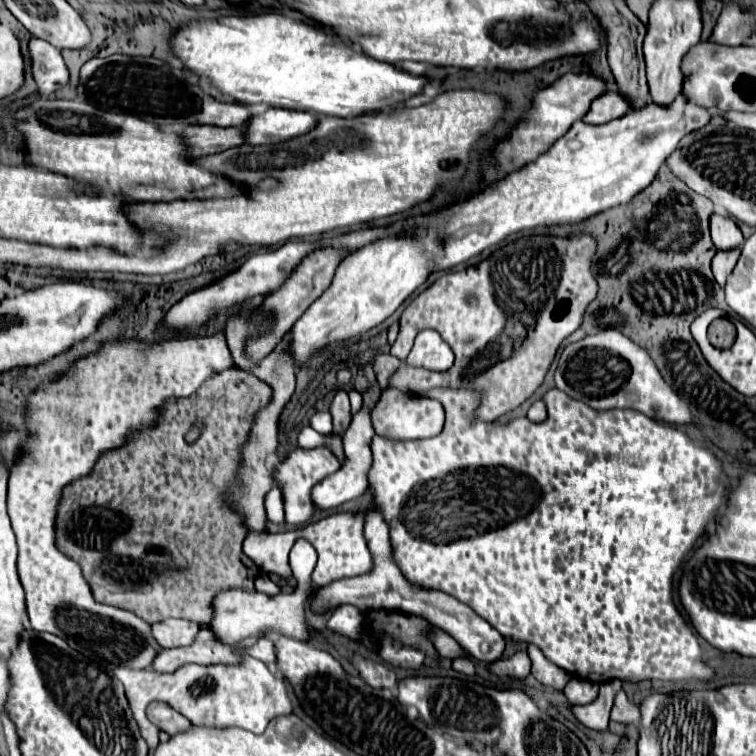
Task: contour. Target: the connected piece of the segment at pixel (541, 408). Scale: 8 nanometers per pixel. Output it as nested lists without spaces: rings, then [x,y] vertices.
[[[537,400],[527,412],[527,418],[531,422],[541,422],[541,420],[545,420],[545,416],[547,416],[547,410],[545,410],[545,404],[541,400]]]

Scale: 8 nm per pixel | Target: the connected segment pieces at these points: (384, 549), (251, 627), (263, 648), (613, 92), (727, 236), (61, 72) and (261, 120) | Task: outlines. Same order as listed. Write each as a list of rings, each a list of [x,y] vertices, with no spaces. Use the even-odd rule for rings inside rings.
[[[375,508],[363,510],[365,514],[365,540],[373,556],[373,568],[367,574],[355,576],[355,578],[343,578],[335,580],[329,586],[323,586],[315,590],[315,600],[313,600],[313,610],[323,612],[327,608],[337,608],[339,604],[353,604],[361,610],[401,610],[407,614],[417,614],[429,620],[431,624],[443,628],[449,632],[463,648],[469,652],[471,658],[481,660],[481,662],[493,662],[499,660],[499,656],[505,650],[505,640],[499,632],[495,632],[489,623],[477,616],[477,614],[457,598],[441,592],[441,590],[431,590],[431,588],[419,588],[417,584],[409,582],[397,562],[393,560],[393,548],[391,548],[391,536],[389,536],[389,524],[377,512]]]
[[[299,538],[293,544],[289,556],[289,565],[296,581],[295,592],[291,596],[265,596],[259,592],[245,592],[245,590],[219,592],[215,598],[215,618],[211,622],[211,630],[215,632],[215,636],[225,644],[235,644],[255,634],[277,634],[301,642],[313,642],[313,636],[317,632],[311,630],[304,610],[305,601],[313,593],[311,574],[315,568],[315,560],[317,560],[315,548],[305,538]]]
[[[259,638],[253,646],[243,648],[243,654],[251,656],[251,658],[257,658],[257,660],[261,660],[261,662],[265,662],[265,664],[277,662],[275,646],[273,646],[273,642],[271,642],[269,638]]]
[[[611,86],[611,88],[607,88],[605,94],[601,94],[599,98],[595,98],[591,102],[591,108],[583,116],[583,120],[589,122],[589,124],[605,124],[613,118],[623,116],[629,110],[631,110],[631,102],[627,98],[619,96],[617,86]]]
[[[719,214],[711,216],[711,238],[717,250],[733,250],[743,244],[743,234],[739,226],[731,218]]]
[[[31,38],[29,50],[33,60],[33,78],[39,84],[41,96],[51,96],[69,84],[69,70],[57,48],[39,38]]]
[[[269,108],[253,116],[245,128],[249,144],[279,144],[303,136],[315,128],[319,118],[309,112],[291,112],[285,108]]]

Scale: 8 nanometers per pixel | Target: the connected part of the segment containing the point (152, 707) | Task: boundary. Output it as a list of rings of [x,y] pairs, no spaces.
[[[153,702],[147,708],[147,716],[153,724],[157,724],[161,730],[165,730],[169,736],[181,734],[185,730],[189,730],[193,724],[189,720],[185,720],[185,716],[177,714],[173,708],[169,708],[165,702]]]

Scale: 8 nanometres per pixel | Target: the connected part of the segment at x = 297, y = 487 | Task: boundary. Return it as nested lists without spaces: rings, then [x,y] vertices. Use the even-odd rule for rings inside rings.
[[[297,448],[283,462],[277,464],[275,478],[277,478],[279,486],[283,488],[285,520],[289,526],[303,528],[305,524],[311,522],[311,518],[317,512],[317,506],[313,504],[313,498],[311,498],[311,490],[319,480],[323,480],[323,476],[329,476],[333,472],[337,472],[337,460],[333,458],[333,454],[327,448],[313,448],[313,450]]]

